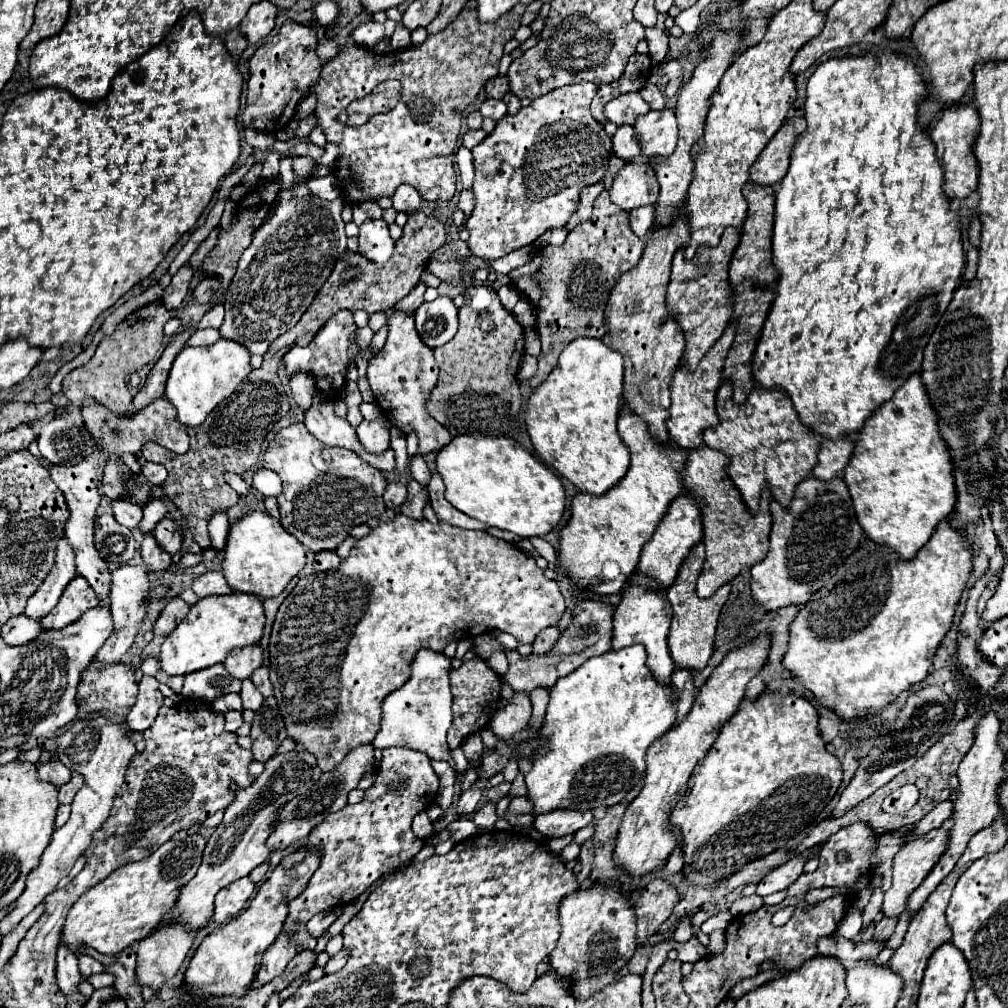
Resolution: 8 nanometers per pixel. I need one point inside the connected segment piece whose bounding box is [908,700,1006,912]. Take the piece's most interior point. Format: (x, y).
(980, 773)

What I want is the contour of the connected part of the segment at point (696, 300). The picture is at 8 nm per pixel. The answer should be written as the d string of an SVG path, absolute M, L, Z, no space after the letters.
M740 228L724 230L724 236L716 248L700 246L694 258L684 258L684 248L674 254L672 276L668 286L668 308L676 314L676 320L684 328L686 350L684 364L688 370L696 370L700 358L714 346L732 318L732 286L728 286L728 262L740 242Z

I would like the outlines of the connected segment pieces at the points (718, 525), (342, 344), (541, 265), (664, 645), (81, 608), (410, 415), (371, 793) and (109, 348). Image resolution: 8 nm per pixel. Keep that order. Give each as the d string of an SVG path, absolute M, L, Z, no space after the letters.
M700 446L690 450L688 454L688 462L682 470L682 482L684 482L684 490L686 492L694 492L700 494L704 498L704 544L706 544L706 562L702 568L702 574L698 578L698 596L700 598L708 598L712 596L712 592L724 584L728 584L732 578L736 578L740 574L740 570L744 566L754 566L756 562L760 562L766 552L768 552L768 536L770 536L770 526L772 526L772 518L770 518L770 508L762 506L756 514L752 514L746 506L744 500L740 498L740 492L736 490L734 482L728 478L726 472L728 466L728 456L722 454L720 450L708 448L708 446Z
M340 310L338 314L334 314L334 316L324 324L324 328L316 334L316 338L312 340L310 346L306 346L306 348L292 348L292 350L284 356L286 372L288 372L288 374L294 374L294 372L298 372L298 370L306 370L306 372L310 372L310 374L316 376L316 388L318 388L322 394L326 394L326 396L336 394L336 392L344 386L344 382L346 382L346 376L344 376L344 374L346 374L346 366L354 364L358 354L360 354L362 358L366 358L366 360L370 358L370 350L368 350L368 348L362 350L362 352L358 352L358 348L350 344L350 336L352 336L354 330L356 330L356 324L354 324L354 320L352 320L352 312Z
M612 158L610 160L610 166L612 170L608 170L606 174L606 190L598 196L596 204L594 204L594 212L592 212L592 218L578 224L566 238L566 242L562 246L546 246L542 248L536 258L532 262L528 262L526 266L510 272L510 280L512 284L522 292L524 290L524 296L536 306L538 310L538 320L536 320L536 328L540 332L540 338L542 338L542 352L538 356L538 370L534 374L534 378L530 378L530 388L532 392L546 380L546 376L550 374L550 370L556 366L558 362L558 356L560 352L578 336L592 336L592 338L602 338L606 334L606 326L604 326L604 308L606 308L606 302L608 302L608 296L614 288L614 284L618 282L618 278L632 270L636 266L636 262L640 260L642 256L642 250L644 250L644 242L630 230L628 226L628 214L624 210L620 210L618 206L614 206L610 202L610 194L608 194L608 188L612 186L612 178L616 176L616 170L620 168L620 162L618 158Z
M632 574L628 586L622 592L622 600L614 612L614 638L612 648L626 648L636 642L646 646L648 652L648 668L652 670L654 678L660 682L670 682L674 672L674 662L668 648L668 630L670 630L672 608L666 596L660 594L660 584L648 576Z
M76 576L64 588L60 602L52 608L52 612L40 620L40 626L42 630L62 630L64 626L76 622L86 610L94 608L96 604L98 604L98 596L92 590L92 586L86 582L86 578Z
M394 310L388 316L386 344L382 352L368 362L368 380L376 396L376 402L380 410L388 416L390 424L398 426L404 434L410 434L410 432L418 434L420 454L438 450L452 440L450 432L444 426L440 426L432 416L428 416L428 410L426 410L426 402L432 394L432 386L436 386L436 378L438 378L436 360L432 356L432 350L424 346L424 342L418 336L414 328L412 312Z
M386 748L382 754L376 782L366 790L364 800L354 806L348 804L344 810L328 816L308 836L306 846L322 850L322 862L308 888L290 900L290 914L284 928L308 922L314 914L334 908L334 904L344 904L344 896L348 896L348 902L356 900L380 876L422 850L424 842L412 834L412 818L432 804L440 780L426 754L404 748Z
M148 304L136 312L132 312L116 330L112 336L106 336L98 348L92 360L82 366L72 370L70 374L64 376L62 380L62 392L64 396L80 406L86 396L96 398L100 404L110 408L116 414L126 414L132 408L132 394L128 390L128 376L136 370L140 370L144 364L148 364L154 354L162 348L162 338L164 338L164 324L176 316L178 310L166 310L162 304Z

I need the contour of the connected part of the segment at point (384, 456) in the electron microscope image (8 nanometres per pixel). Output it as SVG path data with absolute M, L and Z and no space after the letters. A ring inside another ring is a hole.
M388 448L388 450L386 450L386 452L382 452L380 456L376 456L376 462L374 462L374 466L376 466L378 470L394 470L394 468L396 468L394 450L392 450L392 448Z

